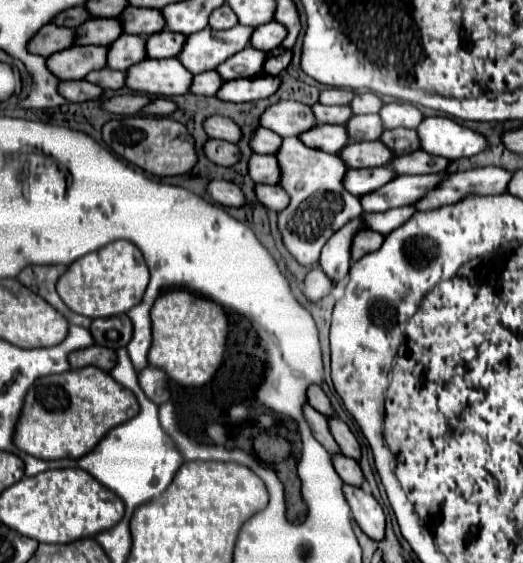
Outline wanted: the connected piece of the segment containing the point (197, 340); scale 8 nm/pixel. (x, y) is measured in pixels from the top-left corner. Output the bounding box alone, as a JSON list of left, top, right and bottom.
[148,290,228,386]

